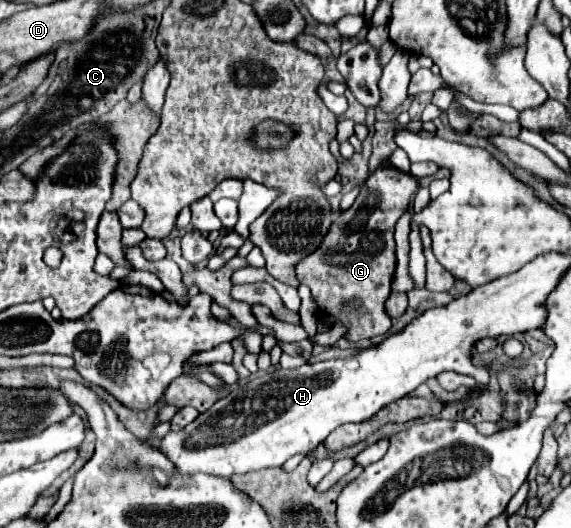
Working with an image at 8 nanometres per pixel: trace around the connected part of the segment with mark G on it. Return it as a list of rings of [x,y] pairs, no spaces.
[[[394,166],[378,168],[362,184],[352,208],[332,222],[318,250],[294,266],[298,282],[312,290],[312,296],[320,306],[320,318],[332,324],[340,320],[346,322],[350,328],[346,338],[350,342],[382,336],[392,326],[384,304],[390,296],[390,282],[396,270],[394,224],[408,208],[414,192],[414,176],[400,172]]]

